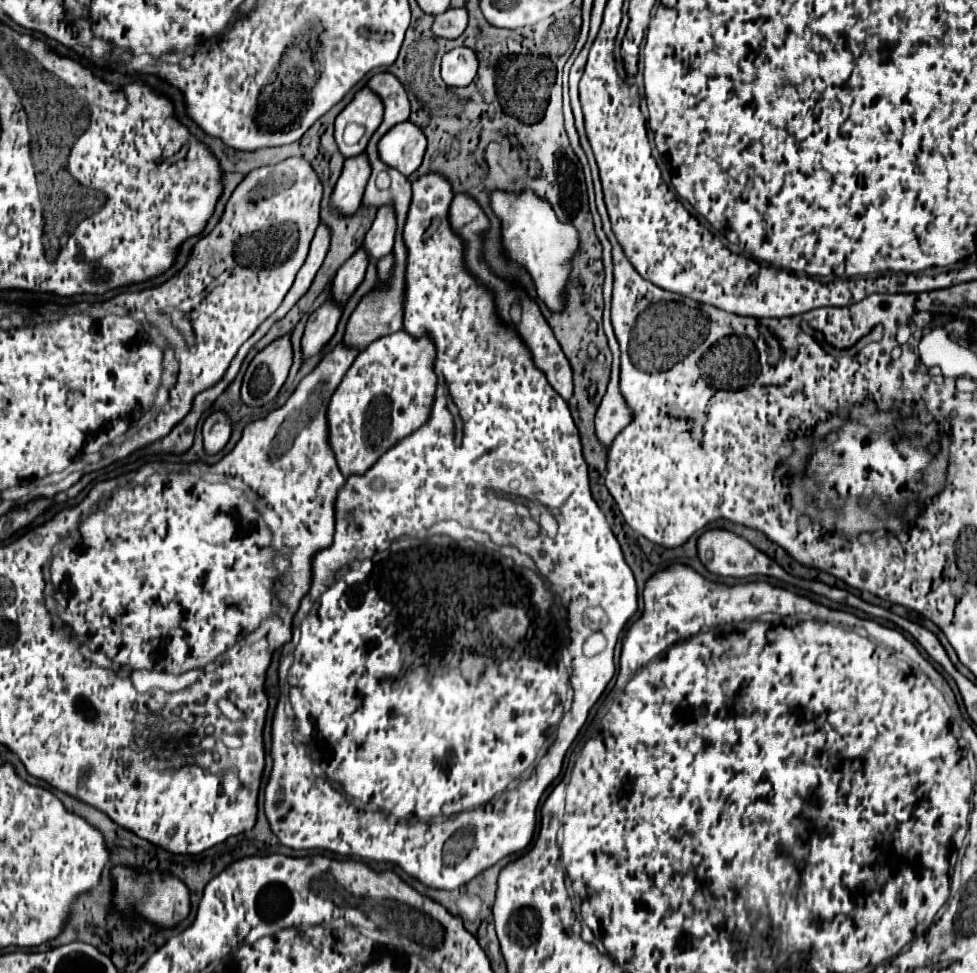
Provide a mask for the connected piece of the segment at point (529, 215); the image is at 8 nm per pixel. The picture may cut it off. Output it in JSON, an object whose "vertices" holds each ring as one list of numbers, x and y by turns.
{"vertices":[[495,191,491,195,491,205,503,223,503,245,509,257,531,273,533,283,537,285,539,301,543,301,551,311,561,311,565,283,569,281,571,271,571,257,579,249,575,227,569,223,559,223,551,205,533,195,533,191]]}

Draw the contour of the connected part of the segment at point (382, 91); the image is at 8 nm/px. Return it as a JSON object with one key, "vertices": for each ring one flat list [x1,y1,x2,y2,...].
{"vertices":[[377,73,369,79,367,83,381,99,385,105,385,117,383,123,379,125,379,129,373,133,373,139,367,145,367,153,377,153,377,143,379,139,397,123,407,121,409,113,411,113,411,105,409,105,409,97,405,87,401,85,401,81,391,75,391,73]]}

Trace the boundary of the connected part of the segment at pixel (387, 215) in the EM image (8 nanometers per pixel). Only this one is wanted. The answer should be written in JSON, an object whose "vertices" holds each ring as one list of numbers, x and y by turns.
{"vertices":[[385,205,385,209,377,211,377,219,373,221,363,241,371,261,377,261,379,257,393,251,395,231,397,231,397,219,393,217,393,205]]}

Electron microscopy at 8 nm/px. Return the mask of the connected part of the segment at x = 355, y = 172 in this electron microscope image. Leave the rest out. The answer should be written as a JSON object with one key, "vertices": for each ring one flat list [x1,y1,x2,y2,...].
{"vertices":[[365,153,345,159,343,173,331,195,331,205,343,215,355,213,361,205,361,193,365,191,369,173,371,169,369,169,369,159,365,157]]}

